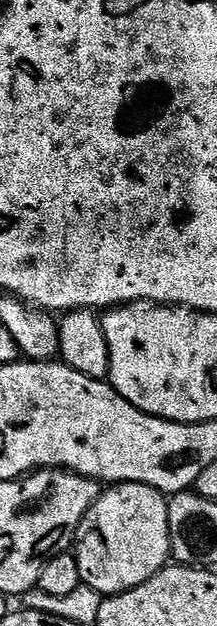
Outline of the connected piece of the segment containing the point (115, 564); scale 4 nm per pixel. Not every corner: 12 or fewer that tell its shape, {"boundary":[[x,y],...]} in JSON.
{"boundary":[[106,488],[77,528],[81,584],[126,593],[170,564],[166,494]]}

